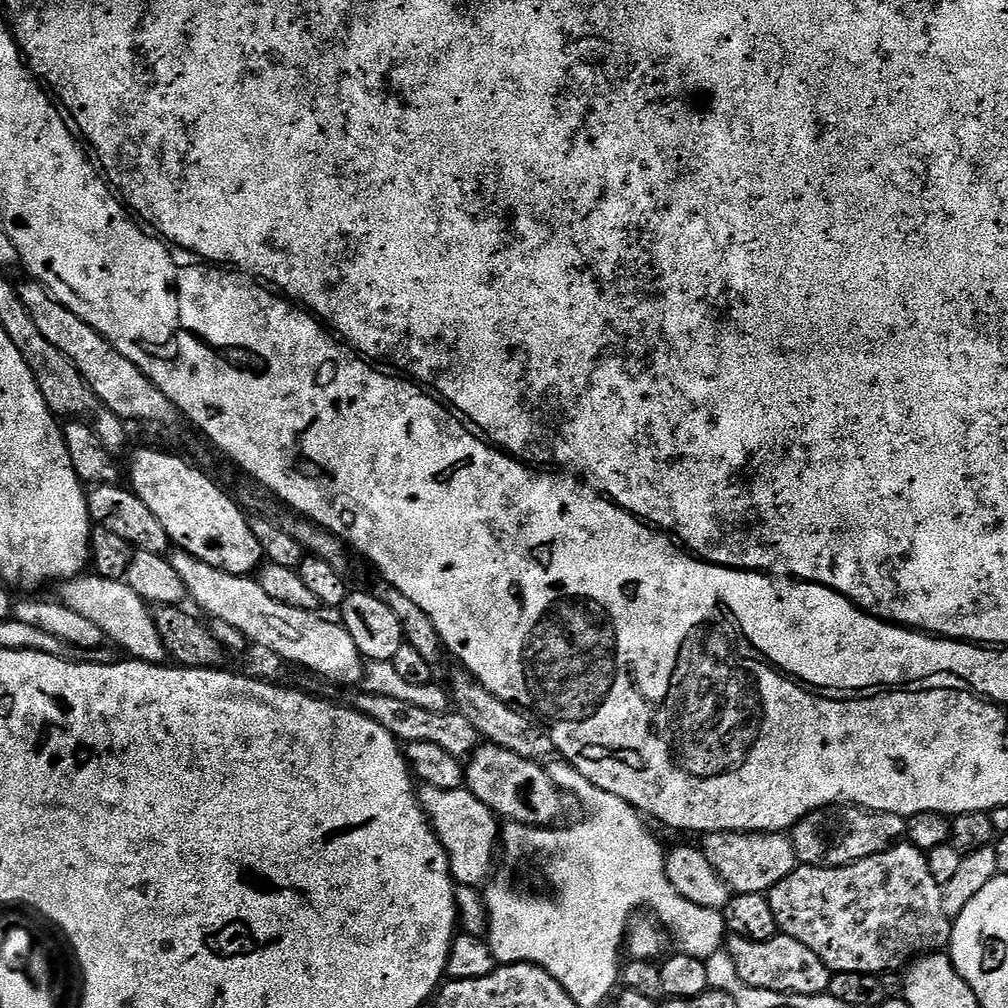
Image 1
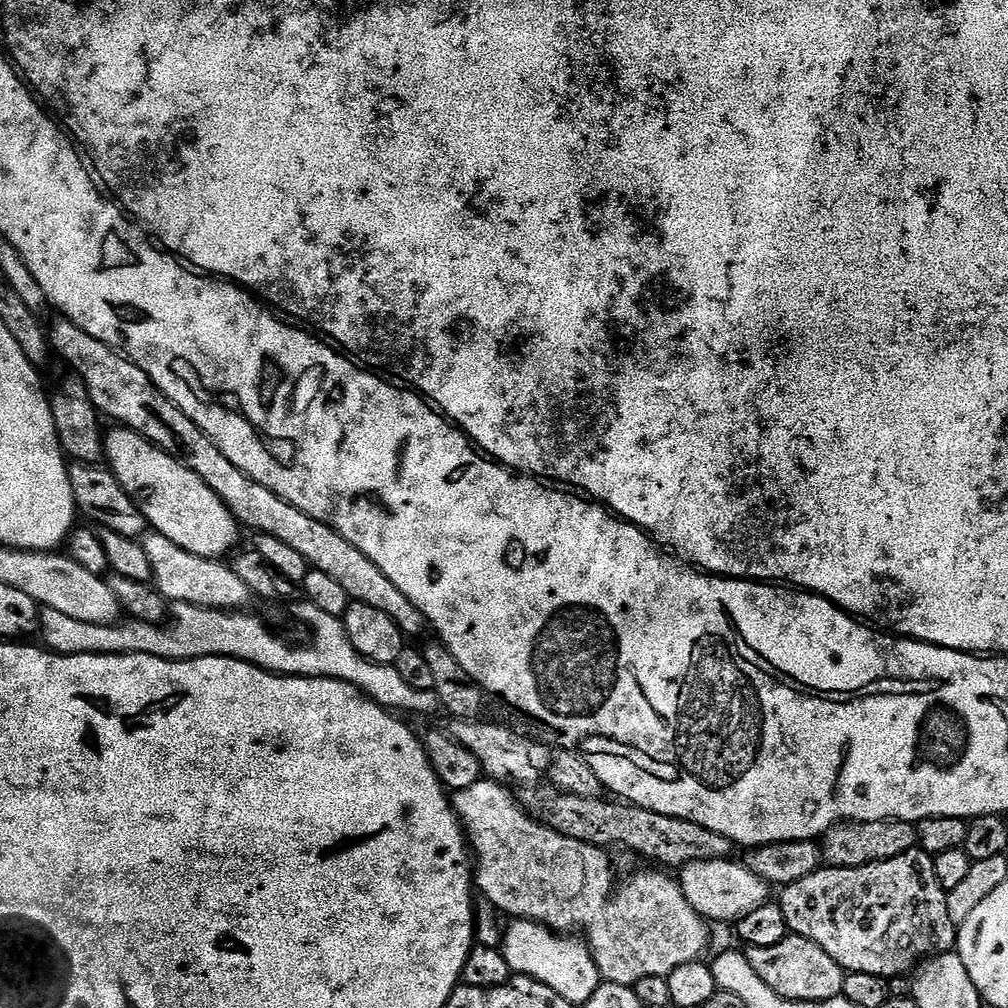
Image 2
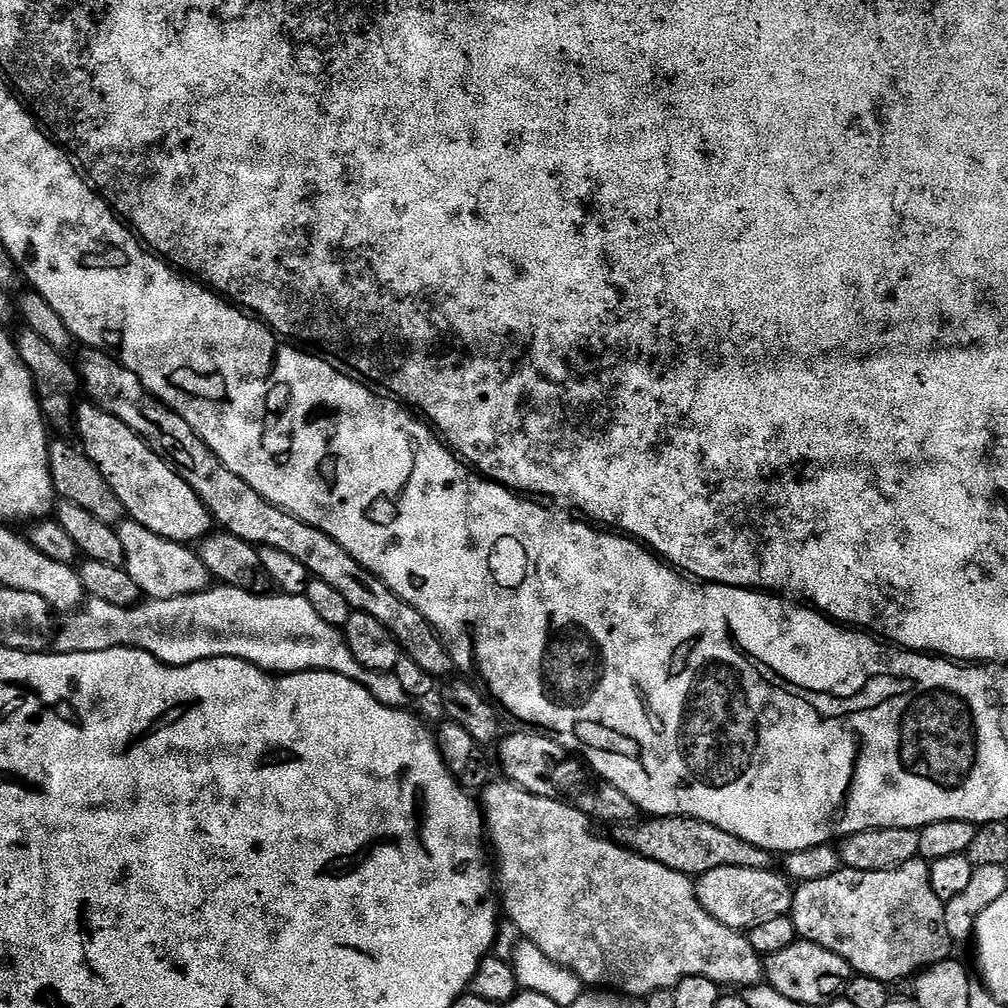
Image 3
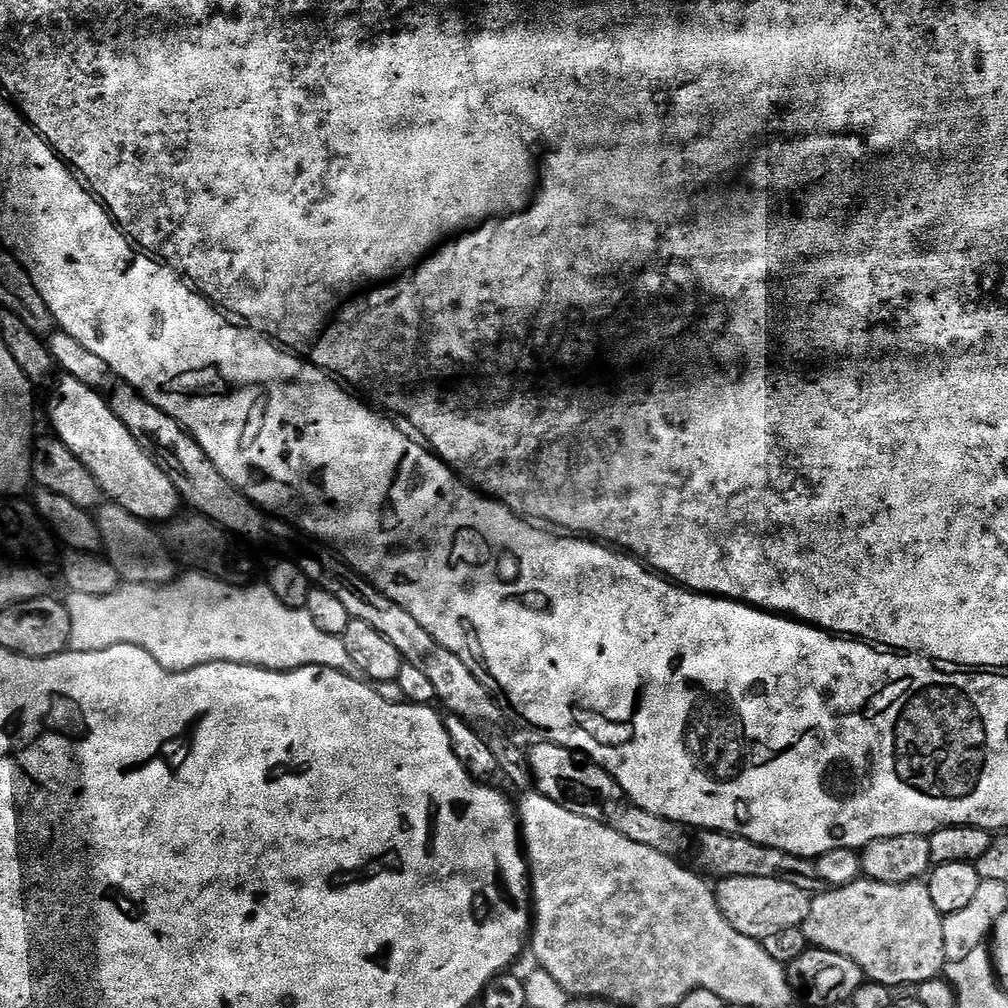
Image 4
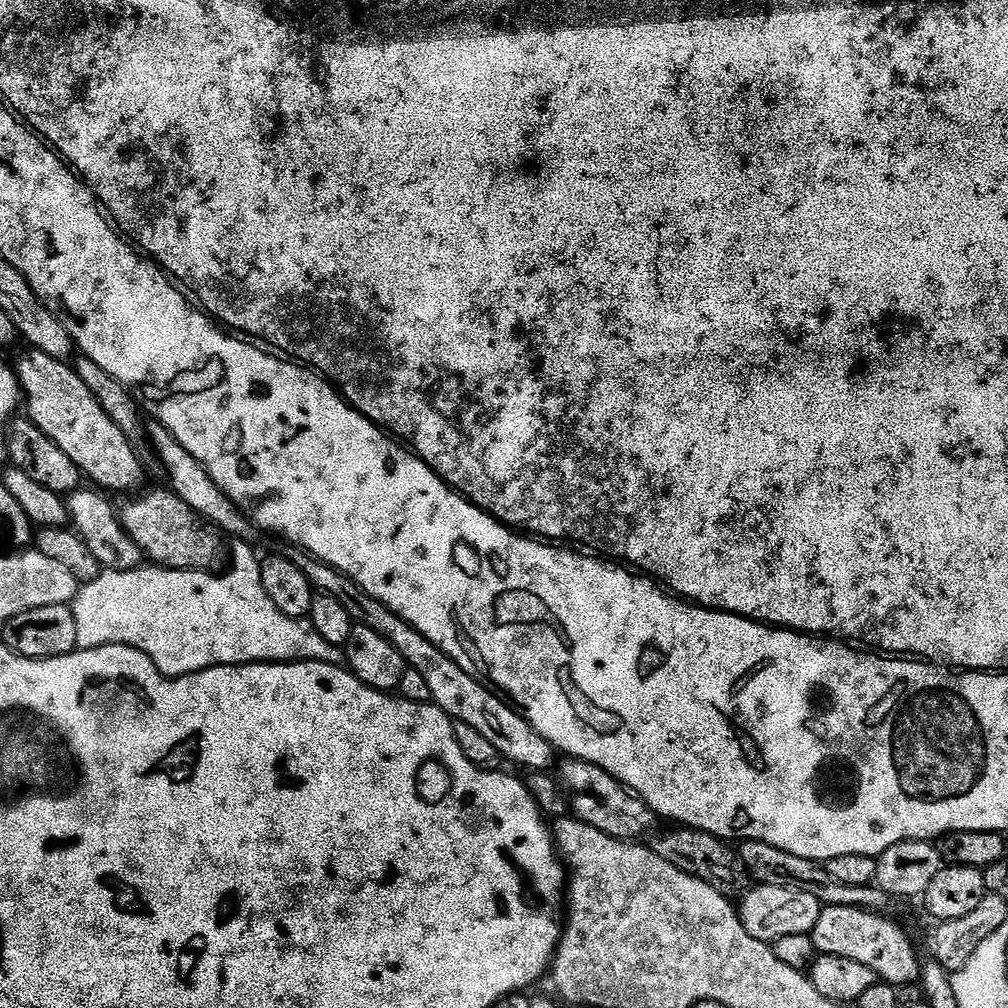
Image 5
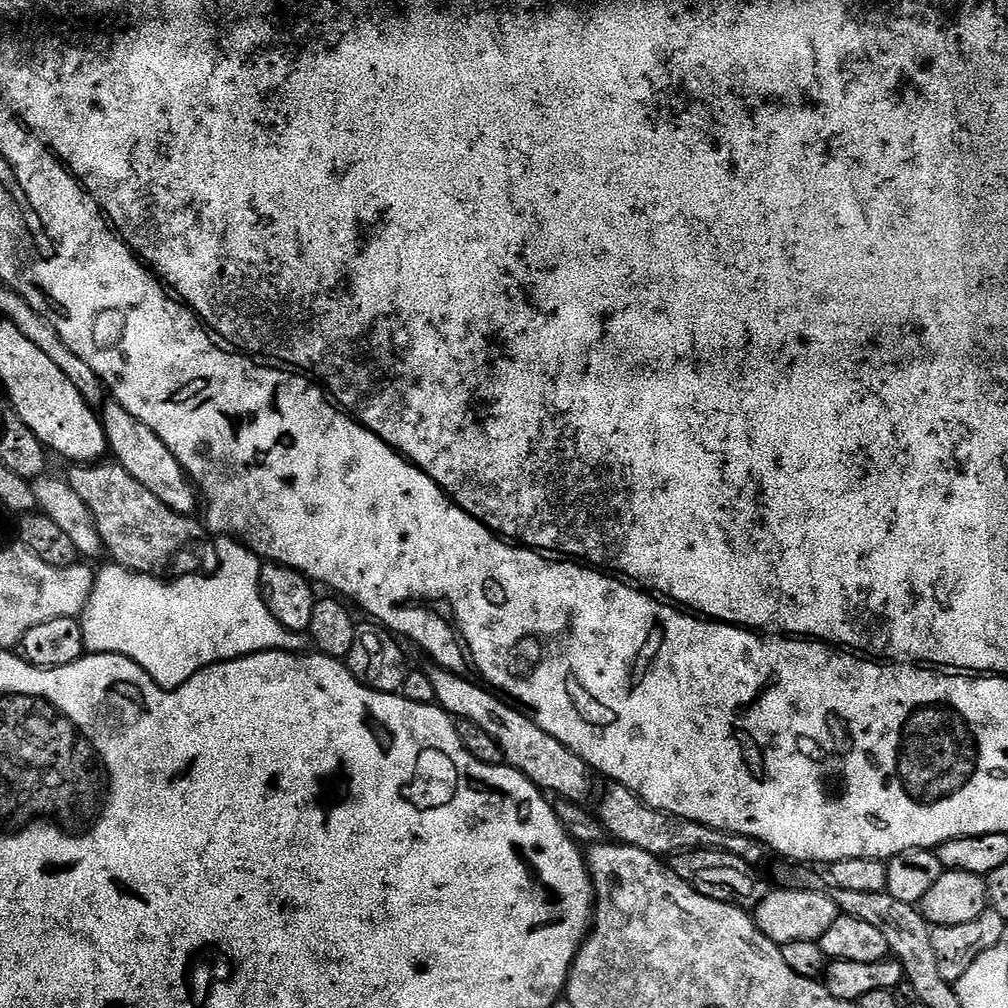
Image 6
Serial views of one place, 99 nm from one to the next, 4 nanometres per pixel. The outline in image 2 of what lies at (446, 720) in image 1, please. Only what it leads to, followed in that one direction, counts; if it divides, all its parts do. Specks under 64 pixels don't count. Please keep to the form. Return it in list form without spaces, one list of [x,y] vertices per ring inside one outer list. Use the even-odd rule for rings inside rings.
[[[484,718],[453,719],[451,723],[452,725],[447,725],[446,728],[448,735],[456,739],[478,760],[481,773],[485,777],[497,782],[507,782],[509,785],[516,784],[515,786],[536,786],[545,779],[550,768],[550,748],[547,743],[531,735],[521,734],[512,726],[506,728],[502,724],[487,724]]]

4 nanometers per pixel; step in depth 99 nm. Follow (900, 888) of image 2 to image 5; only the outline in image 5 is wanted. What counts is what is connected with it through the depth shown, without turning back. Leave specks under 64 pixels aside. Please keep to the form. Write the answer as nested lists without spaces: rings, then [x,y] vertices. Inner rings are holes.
[[[830,904],[821,907],[820,917],[810,935],[819,955],[862,962],[862,966],[870,966],[883,983],[897,985],[919,981],[922,960],[916,957],[916,948],[903,926],[888,918],[867,908]]]

